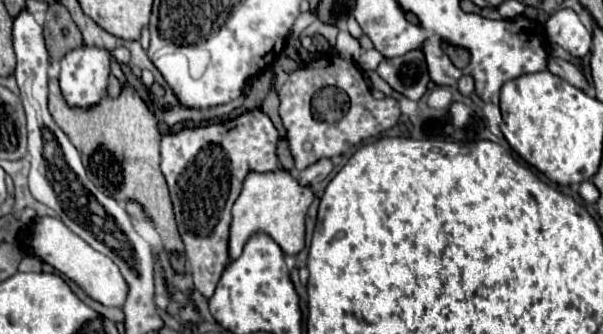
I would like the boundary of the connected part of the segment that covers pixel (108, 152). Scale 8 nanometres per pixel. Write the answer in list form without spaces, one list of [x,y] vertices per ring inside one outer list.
[[[50,80],[50,96],[48,108],[54,122],[62,128],[62,132],[70,138],[76,150],[82,156],[82,164],[88,168],[92,178],[104,182],[102,190],[118,202],[134,200],[138,202],[158,234],[162,236],[164,250],[170,258],[172,268],[178,274],[186,270],[186,252],[182,238],[176,228],[172,202],[168,194],[166,180],[160,172],[160,132],[156,126],[154,114],[142,102],[142,98],[126,86],[118,98],[106,98],[102,106],[94,106],[94,110],[70,110],[58,90],[58,82]]]

